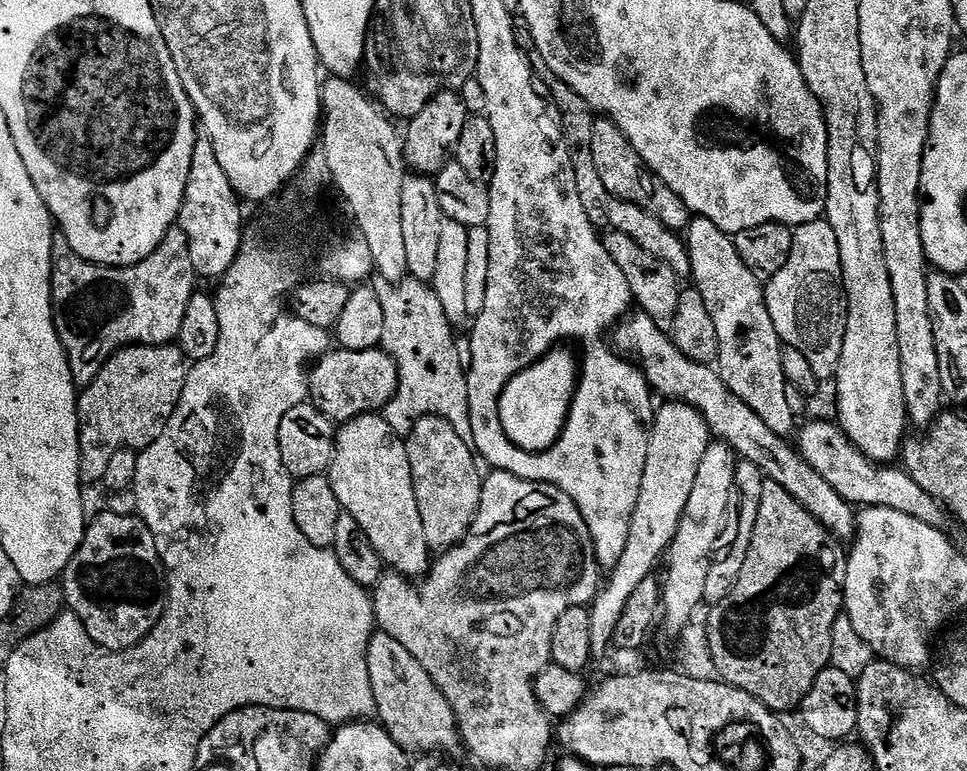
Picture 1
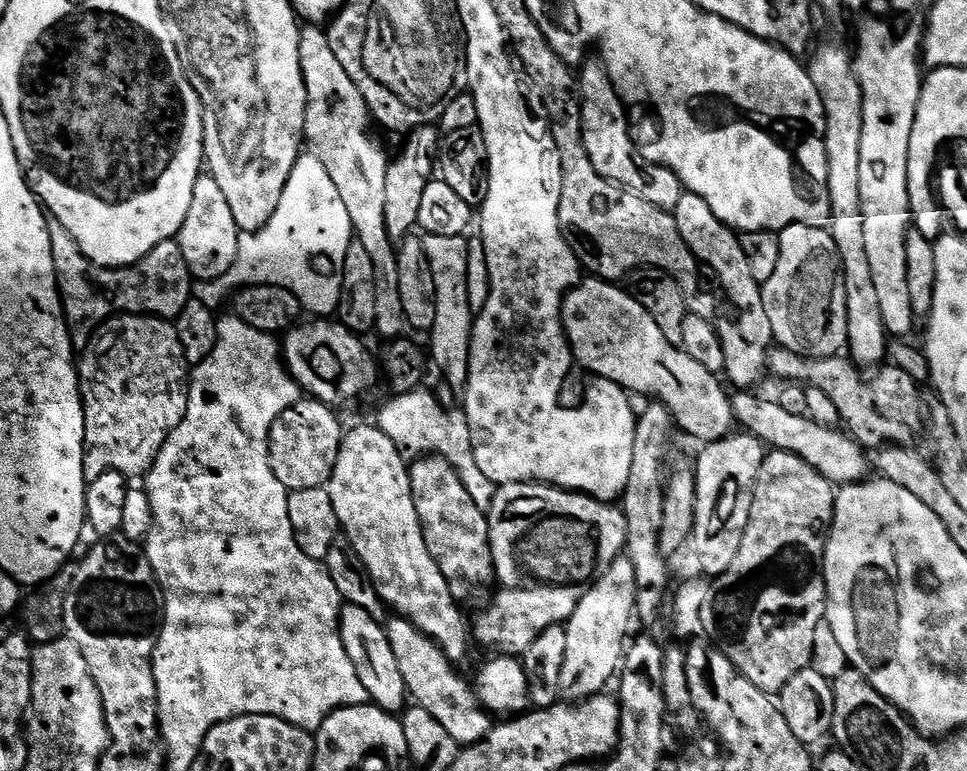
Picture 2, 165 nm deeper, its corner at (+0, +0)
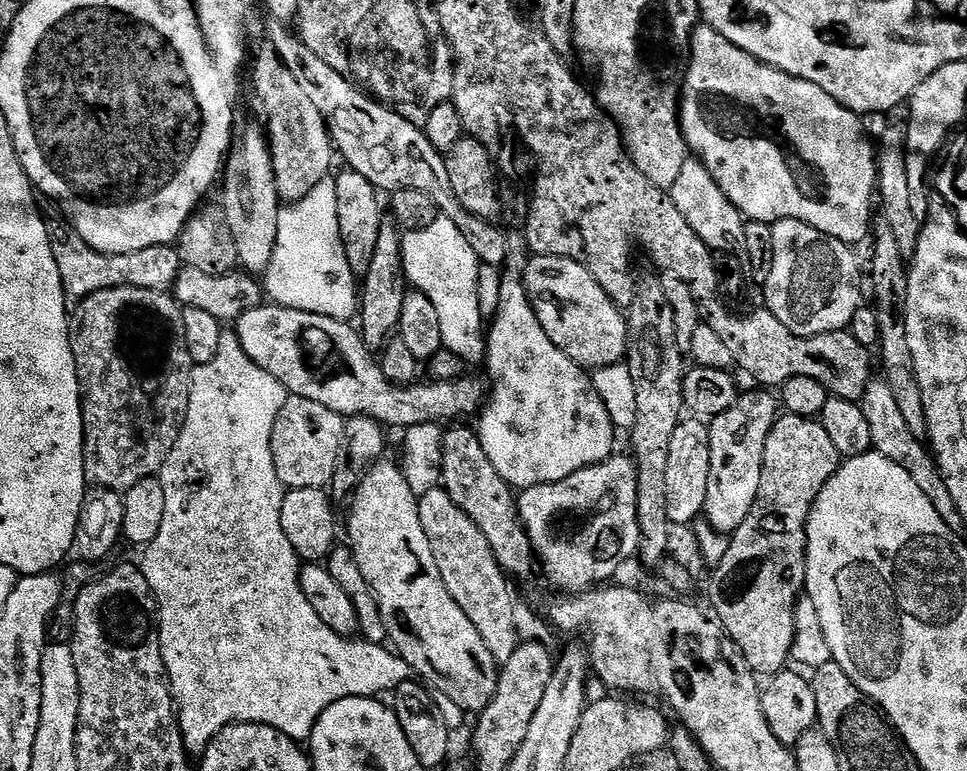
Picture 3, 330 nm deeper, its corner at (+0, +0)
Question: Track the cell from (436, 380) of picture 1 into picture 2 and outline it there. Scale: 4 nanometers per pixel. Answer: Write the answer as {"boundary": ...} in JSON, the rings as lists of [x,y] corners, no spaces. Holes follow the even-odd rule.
{"boundary":[[[421,386],[412,392],[393,395],[389,404],[381,406],[380,413],[374,417],[374,423],[398,446],[398,450],[409,462],[433,454],[447,458],[456,467],[456,473],[462,478],[463,485],[470,490],[474,502],[487,514],[497,485],[492,484],[490,478],[486,478],[486,474],[482,474],[474,462],[474,446],[470,442],[470,426],[466,414],[459,407],[443,408],[439,398],[426,389],[427,387]]]}

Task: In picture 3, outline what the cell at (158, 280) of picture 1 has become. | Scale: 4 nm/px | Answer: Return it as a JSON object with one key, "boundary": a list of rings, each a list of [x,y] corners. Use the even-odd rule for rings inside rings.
{"boundary":[[[63,219],[48,220],[48,233],[52,239],[54,262],[58,262],[58,270],[62,274],[64,295],[69,301],[79,302],[98,291],[110,290],[120,286],[134,286],[146,290],[168,292],[176,283],[180,274],[182,261],[179,251],[172,244],[150,246],[146,250],[138,250],[130,254],[106,254],[94,250],[72,229],[72,225]]]}

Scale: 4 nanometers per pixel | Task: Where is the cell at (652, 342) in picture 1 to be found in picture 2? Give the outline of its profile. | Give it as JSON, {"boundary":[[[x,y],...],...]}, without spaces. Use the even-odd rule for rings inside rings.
{"boundary":[[[581,279],[564,299],[564,333],[568,336],[575,363],[593,372],[593,377],[610,380],[623,386],[629,393],[641,392],[644,396],[652,396],[648,398],[657,398],[670,410],[675,427],[679,431],[681,428],[689,432],[699,442],[720,440],[729,435],[738,417],[732,409],[730,392],[720,385],[721,377],[702,366],[702,362],[690,358],[681,345],[672,344],[670,338],[662,334],[658,322],[654,322],[650,310],[646,310],[646,306],[642,306],[642,302],[631,291],[623,292],[619,283],[610,280],[591,279]]]}

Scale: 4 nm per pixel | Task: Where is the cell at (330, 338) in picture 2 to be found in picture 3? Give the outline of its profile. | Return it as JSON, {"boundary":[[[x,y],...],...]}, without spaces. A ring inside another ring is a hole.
{"boundary":[[[265,302],[239,316],[234,321],[234,331],[248,357],[258,366],[262,366],[262,370],[278,378],[278,382],[282,382],[289,394],[310,398],[310,402],[319,402],[321,406],[326,406],[326,410],[334,410],[345,418],[369,416],[371,420],[377,420],[389,429],[411,430],[421,426],[448,426],[453,422],[463,421],[460,420],[463,416],[475,417],[486,403],[486,384],[483,379],[461,378],[450,382],[437,380],[407,386],[392,384],[384,373],[381,361],[372,357],[375,356],[373,349],[366,346],[363,336],[347,320],[335,320],[322,314],[310,314],[306,310],[283,308],[281,304]]]}

